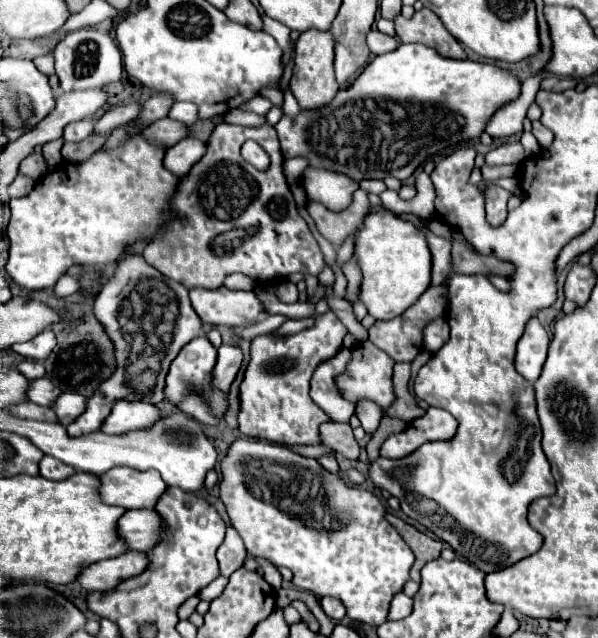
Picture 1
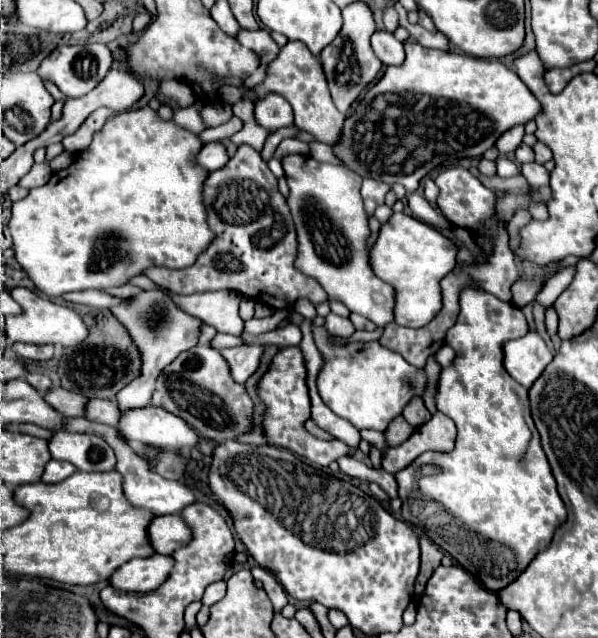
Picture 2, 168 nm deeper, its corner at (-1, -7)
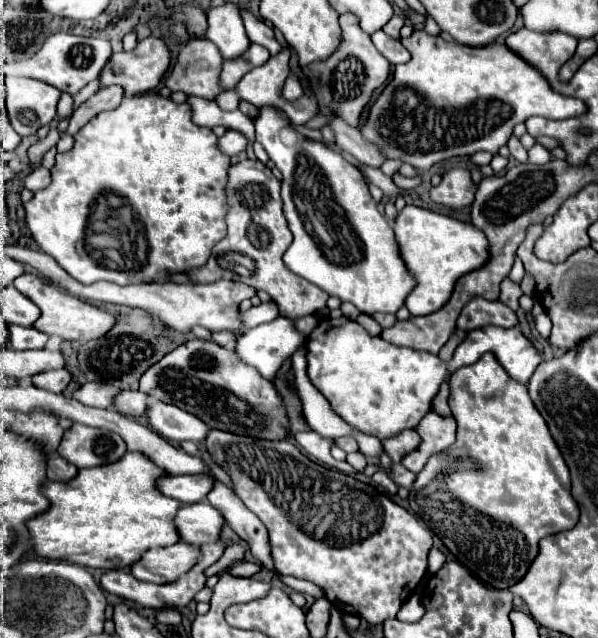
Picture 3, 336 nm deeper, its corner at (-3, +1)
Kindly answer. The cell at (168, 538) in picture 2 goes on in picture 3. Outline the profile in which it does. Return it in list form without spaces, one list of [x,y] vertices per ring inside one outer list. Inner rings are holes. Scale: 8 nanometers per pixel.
[[[199,502],[181,506],[173,516],[173,524],[183,542],[201,546],[205,542],[213,542],[219,538],[223,516],[211,504]]]

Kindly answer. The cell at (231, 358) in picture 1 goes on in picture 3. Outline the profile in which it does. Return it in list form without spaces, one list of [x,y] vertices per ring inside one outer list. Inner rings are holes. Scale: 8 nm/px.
[[[279,316],[269,324],[247,330],[235,342],[235,352],[245,364],[257,368],[263,378],[273,380],[283,360],[293,356],[303,342],[305,336],[295,330],[293,320]]]

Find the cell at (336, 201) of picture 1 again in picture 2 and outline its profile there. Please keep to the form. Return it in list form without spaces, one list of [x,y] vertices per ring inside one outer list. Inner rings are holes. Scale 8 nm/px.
[[[289,154],[281,158],[281,164],[289,186],[287,206],[293,216],[299,242],[295,262],[297,270],[315,278],[327,292],[329,300],[343,302],[351,312],[373,320],[377,326],[393,322],[395,290],[373,274],[369,262],[367,238],[371,230],[369,216],[365,214],[359,194],[359,174],[345,170],[345,166],[317,162],[303,154]]]

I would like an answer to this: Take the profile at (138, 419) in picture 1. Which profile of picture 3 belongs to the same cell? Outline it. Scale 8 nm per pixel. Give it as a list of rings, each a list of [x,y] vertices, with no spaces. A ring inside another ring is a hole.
[[[159,400],[151,402],[145,414],[147,414],[149,426],[171,442],[183,442],[183,440],[201,442],[207,436],[207,424],[203,424],[193,414],[187,414],[171,404],[165,404]]]

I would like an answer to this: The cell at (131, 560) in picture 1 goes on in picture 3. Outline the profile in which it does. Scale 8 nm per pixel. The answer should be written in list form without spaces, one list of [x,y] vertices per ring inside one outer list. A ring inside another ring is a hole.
[[[177,542],[173,546],[147,550],[147,554],[143,554],[141,560],[137,560],[129,570],[137,580],[167,584],[185,574],[195,560],[199,560],[199,548]]]

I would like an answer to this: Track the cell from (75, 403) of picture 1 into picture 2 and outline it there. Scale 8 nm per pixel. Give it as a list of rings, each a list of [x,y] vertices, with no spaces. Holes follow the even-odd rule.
[[[89,400],[87,404],[87,412],[85,412],[85,418],[87,420],[93,420],[93,422],[101,422],[101,424],[109,424],[113,428],[119,426],[119,418],[121,418],[121,410],[117,406],[115,400]]]

